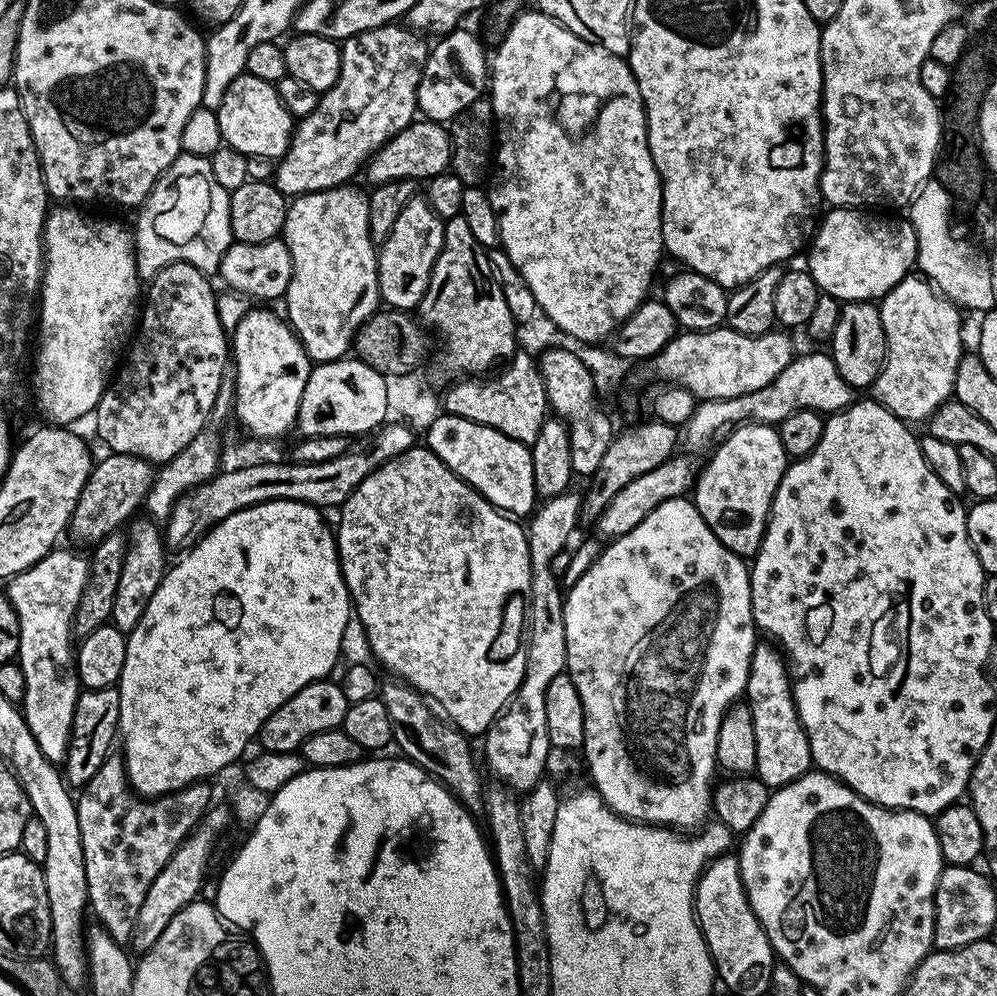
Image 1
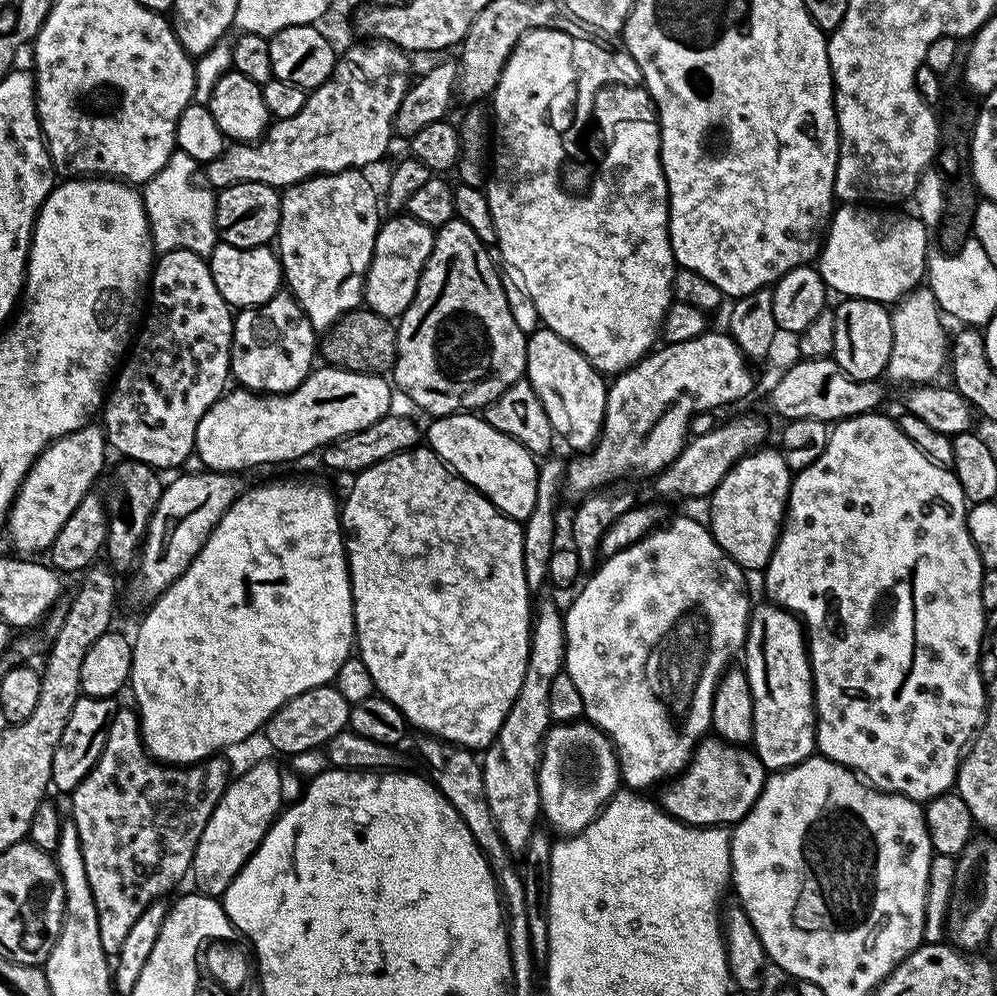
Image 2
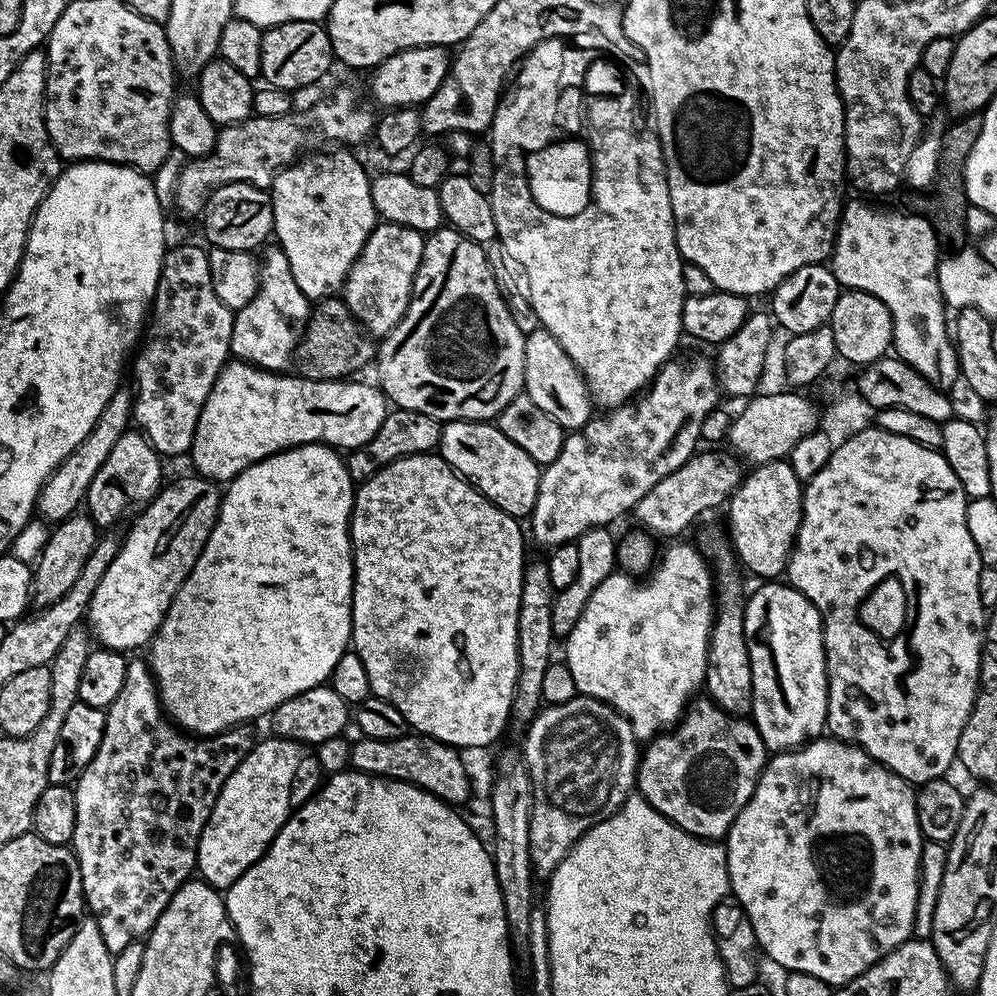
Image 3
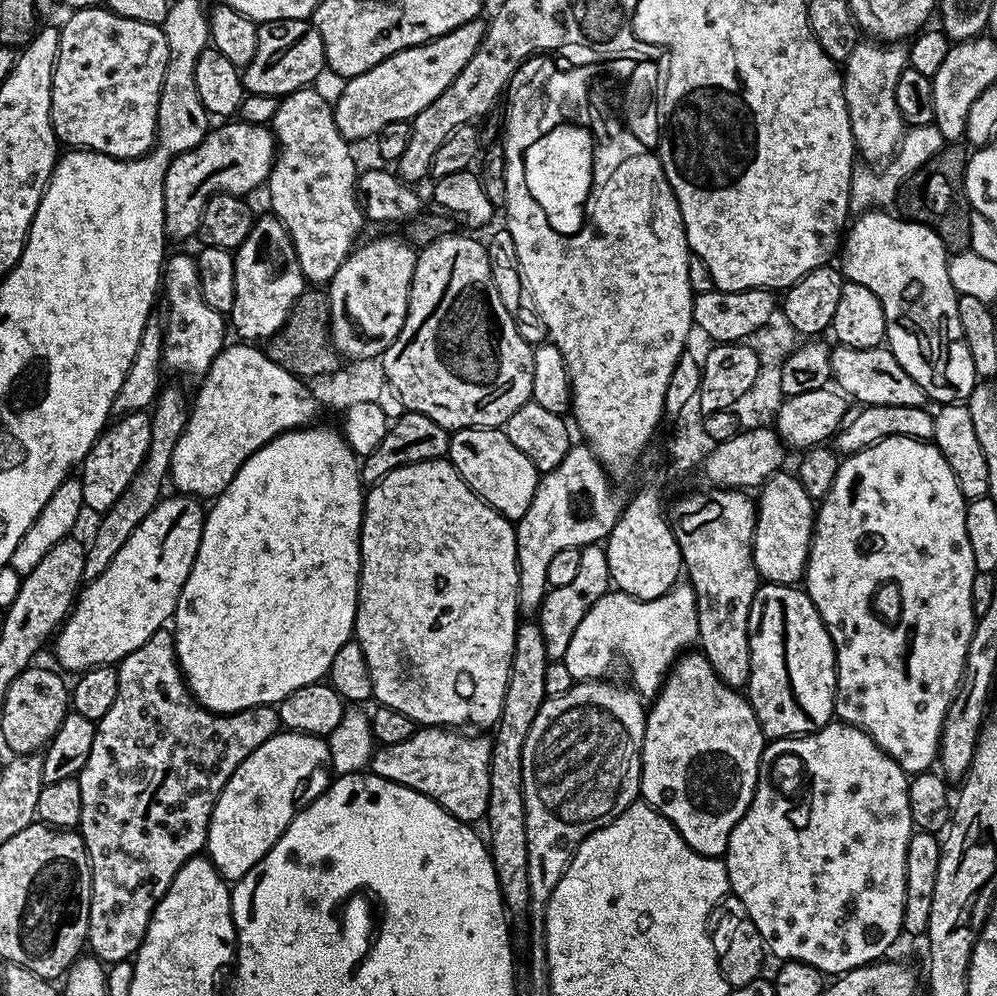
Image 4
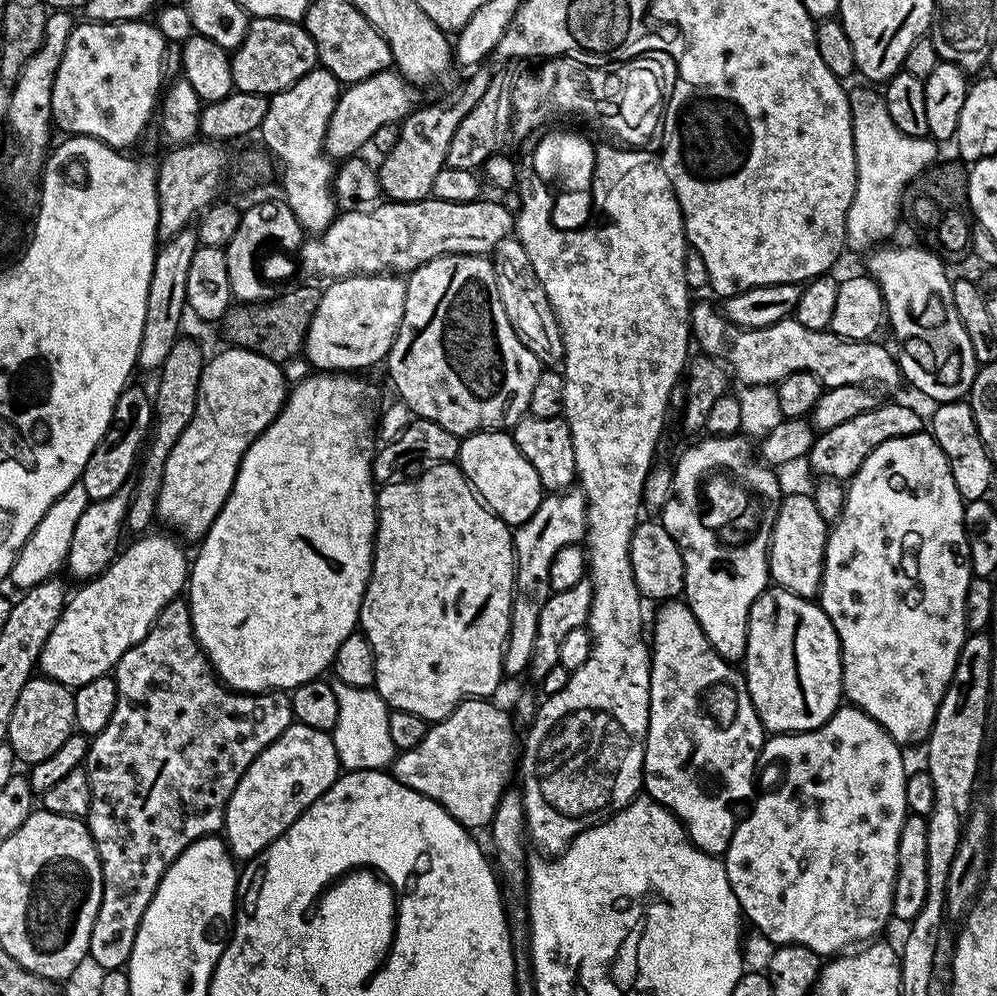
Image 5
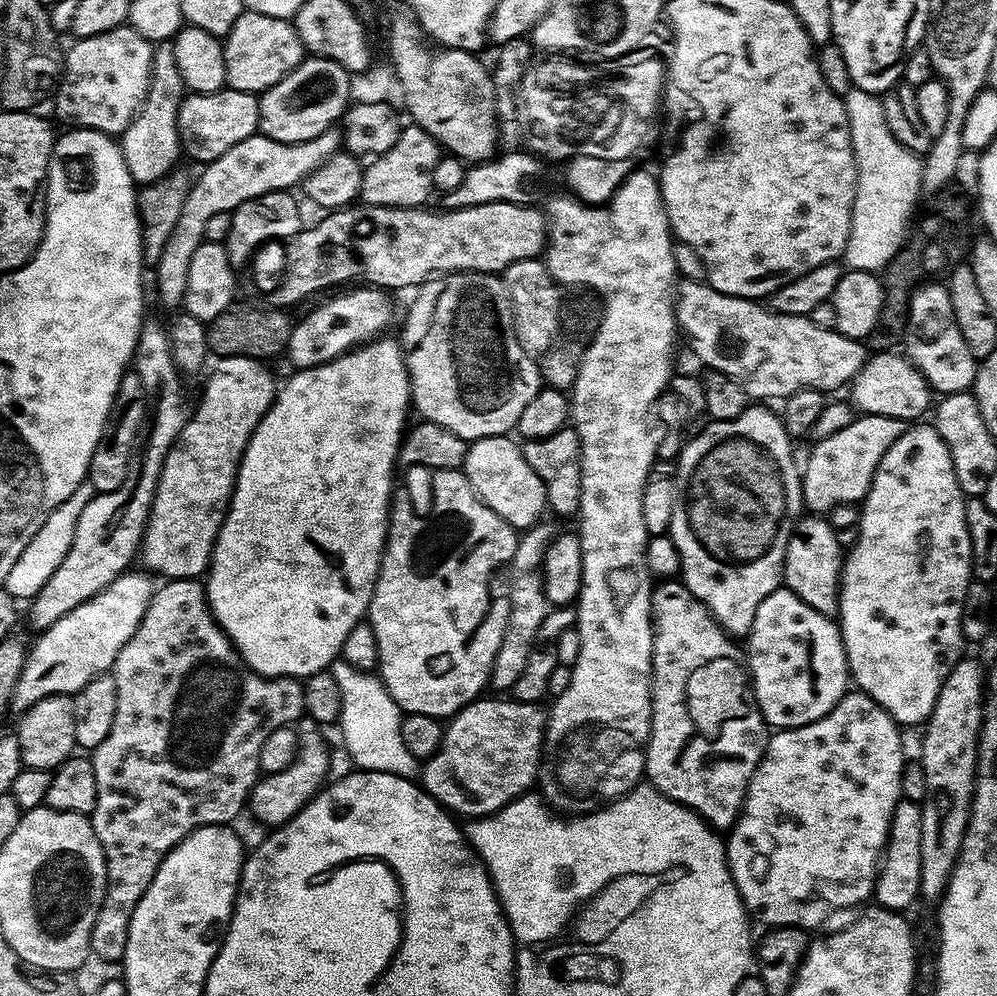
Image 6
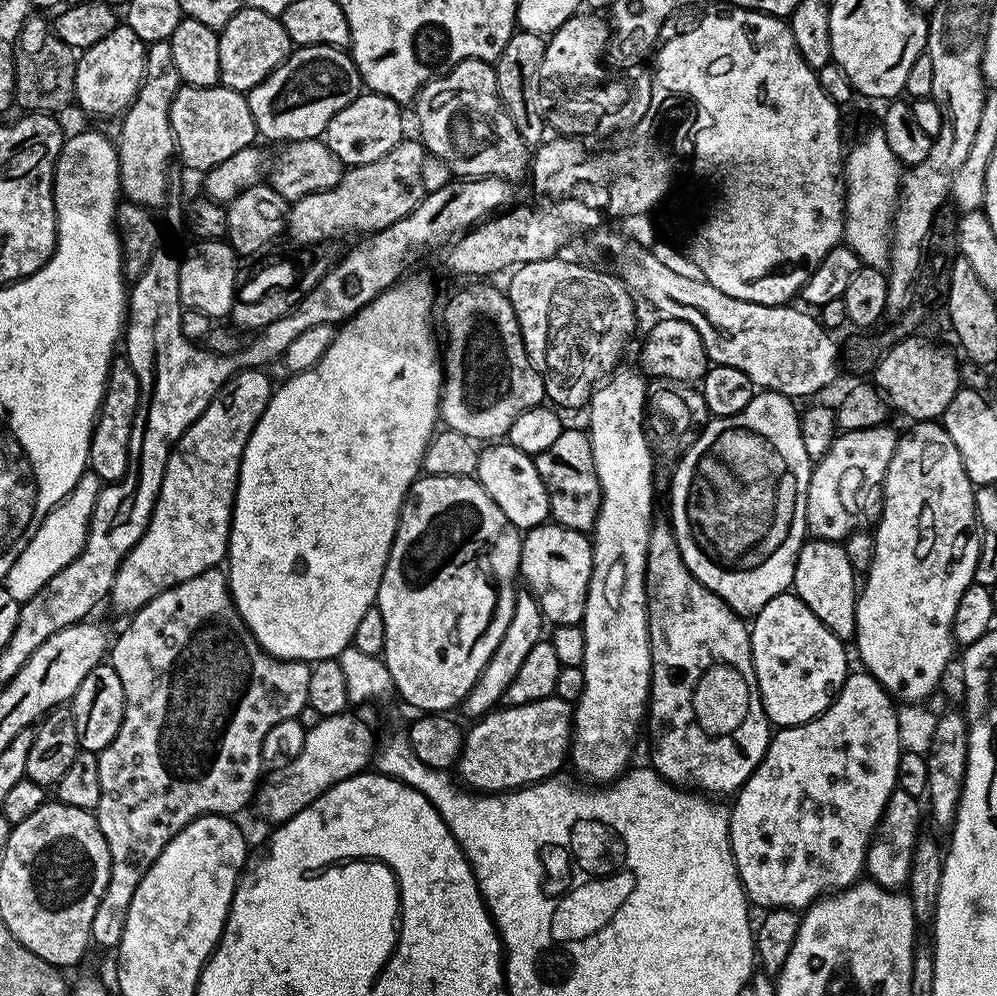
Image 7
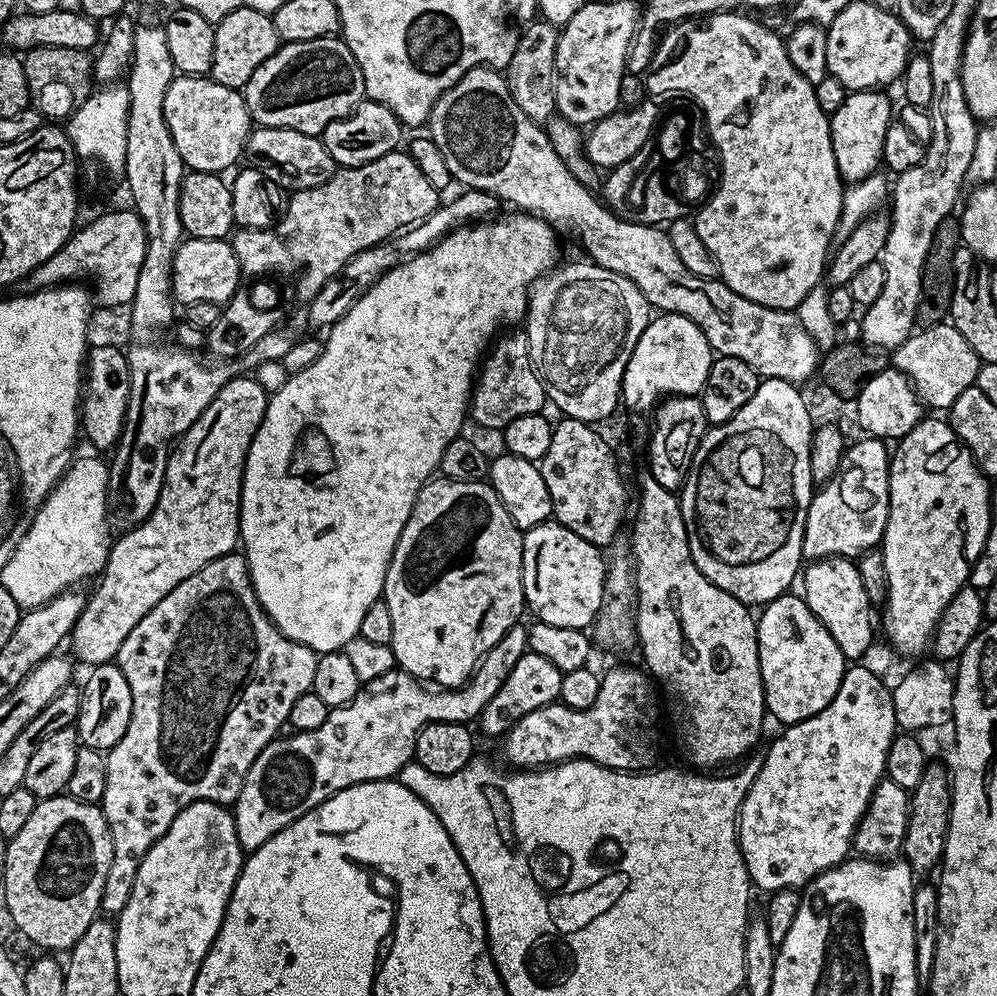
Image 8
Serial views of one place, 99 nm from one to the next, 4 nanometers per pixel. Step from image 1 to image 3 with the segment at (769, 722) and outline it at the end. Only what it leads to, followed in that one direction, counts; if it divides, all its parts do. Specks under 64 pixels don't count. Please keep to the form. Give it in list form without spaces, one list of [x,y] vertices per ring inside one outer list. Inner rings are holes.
[[[764,582],[756,593],[747,597],[744,606],[744,629],[746,630],[746,646],[750,650],[750,670],[754,678],[754,690],[752,691],[752,710],[750,719],[756,725],[758,734],[762,738],[765,749],[769,753],[786,752],[795,750],[819,737],[825,731],[828,723],[828,667],[826,666],[826,654],[824,653],[824,622],[820,611],[812,605],[803,594],[787,582]]]

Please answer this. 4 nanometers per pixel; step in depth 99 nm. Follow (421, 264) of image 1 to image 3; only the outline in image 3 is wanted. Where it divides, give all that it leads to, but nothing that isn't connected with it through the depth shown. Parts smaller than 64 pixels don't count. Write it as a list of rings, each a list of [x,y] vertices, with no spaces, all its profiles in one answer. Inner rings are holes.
[[[380,222],[368,235],[358,258],[352,263],[344,280],[342,299],[356,321],[373,337],[387,336],[406,314],[412,297],[414,278],[422,262],[425,239],[425,233],[410,226]]]

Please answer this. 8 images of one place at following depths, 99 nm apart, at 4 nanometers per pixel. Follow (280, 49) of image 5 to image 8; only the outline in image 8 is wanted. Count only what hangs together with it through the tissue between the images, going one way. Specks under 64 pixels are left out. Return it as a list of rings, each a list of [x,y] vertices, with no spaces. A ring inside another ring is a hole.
[[[242,6],[234,10],[226,14],[215,29],[214,62],[210,76],[227,88],[243,90],[246,82],[250,82],[250,74],[254,74],[254,70],[258,70],[258,66],[262,66],[262,62],[266,62],[266,58],[270,58],[270,54],[274,54],[282,43],[271,15],[259,12],[257,8]]]

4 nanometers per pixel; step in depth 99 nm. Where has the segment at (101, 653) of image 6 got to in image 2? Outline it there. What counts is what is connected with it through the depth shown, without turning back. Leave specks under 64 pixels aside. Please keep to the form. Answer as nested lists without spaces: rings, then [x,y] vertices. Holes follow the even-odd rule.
[[[199,471],[188,472],[185,476],[180,476],[177,480],[167,481],[164,484],[164,492],[158,498],[158,506],[148,523],[148,532],[144,535],[144,546],[140,549],[138,567],[131,577],[133,580],[128,584],[130,603],[148,606],[152,601],[157,600],[191,566],[196,555],[202,550],[202,546],[210,538],[214,526],[218,526],[218,522],[226,514],[226,510],[240,497],[240,493],[245,491],[246,484],[240,481],[239,475],[231,472]]]

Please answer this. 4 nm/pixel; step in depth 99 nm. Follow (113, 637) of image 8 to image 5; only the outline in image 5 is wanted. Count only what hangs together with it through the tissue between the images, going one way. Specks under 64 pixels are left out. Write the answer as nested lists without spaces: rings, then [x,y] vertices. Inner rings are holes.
[[[228,346],[225,349],[225,352],[218,353],[213,360],[211,357],[205,363],[198,386],[196,413],[194,418],[190,418],[190,426],[182,430],[182,438],[174,442],[174,450],[170,450],[170,458],[166,458],[166,470],[162,474],[162,490],[158,494],[156,515],[159,523],[169,524],[173,528],[169,529],[184,542],[203,540],[234,486],[246,450],[260,437],[262,430],[274,422],[290,391],[289,385],[284,382],[281,365],[245,348]]]

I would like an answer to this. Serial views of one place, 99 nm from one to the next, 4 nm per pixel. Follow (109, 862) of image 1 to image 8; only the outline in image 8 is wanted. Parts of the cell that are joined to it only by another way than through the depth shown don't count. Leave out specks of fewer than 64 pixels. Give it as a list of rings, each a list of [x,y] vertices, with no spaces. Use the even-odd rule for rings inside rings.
[[[233,550],[222,558],[214,558],[198,574],[190,574],[130,634],[126,634],[126,642],[118,650],[114,663],[126,674],[126,682],[130,682],[130,698],[132,699],[132,717],[130,726],[126,726],[126,734],[117,742],[113,748],[106,753],[106,794],[102,801],[104,817],[110,830],[112,839],[112,857],[110,858],[110,870],[106,870],[106,886],[102,886],[102,898],[100,899],[100,912],[105,917],[119,917],[120,911],[130,902],[130,893],[134,886],[134,878],[138,878],[138,866],[142,866],[142,858],[170,830],[170,822],[178,818],[180,811],[199,800],[209,800],[215,804],[225,806],[235,805],[236,799],[240,797],[240,791],[244,785],[246,774],[250,766],[254,766],[254,758],[262,754],[262,750],[271,740],[277,739],[280,727],[289,723],[291,707],[298,701],[300,695],[311,693],[314,682],[314,666],[316,665],[317,653],[311,652],[306,646],[302,646],[296,640],[291,640],[282,635],[275,626],[272,619],[264,612],[264,608],[258,602],[256,591],[252,585],[252,579],[248,573],[248,564],[244,561],[239,551]]]

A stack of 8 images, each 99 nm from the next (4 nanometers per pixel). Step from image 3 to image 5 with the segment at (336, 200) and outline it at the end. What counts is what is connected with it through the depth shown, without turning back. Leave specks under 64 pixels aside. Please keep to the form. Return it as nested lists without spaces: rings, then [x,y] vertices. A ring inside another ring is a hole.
[[[315,67],[298,82],[291,84],[286,90],[277,92],[268,102],[268,113],[260,123],[259,139],[264,139],[263,147],[284,167],[284,203],[294,210],[294,218],[298,218],[300,227],[308,234],[321,234],[333,222],[338,215],[336,197],[332,195],[332,178],[334,164],[324,152],[324,136],[327,134],[327,123],[334,113],[335,104],[339,102],[342,93],[342,85],[322,67]]]

